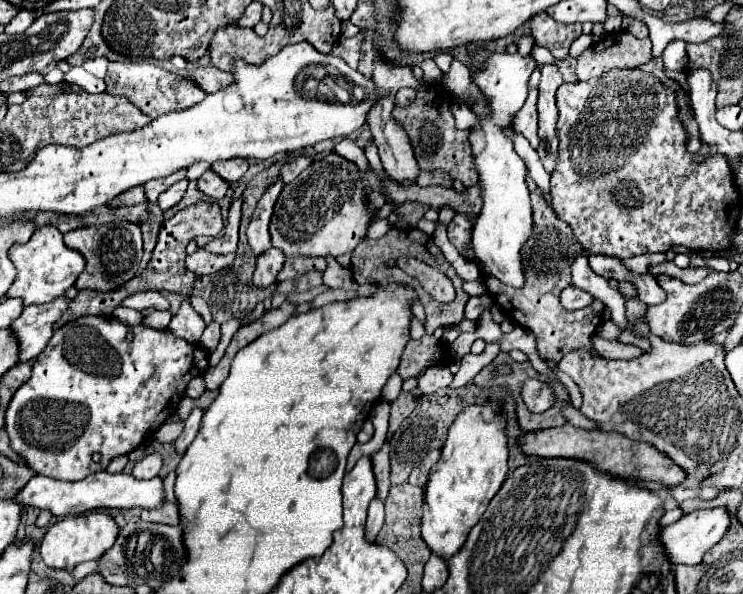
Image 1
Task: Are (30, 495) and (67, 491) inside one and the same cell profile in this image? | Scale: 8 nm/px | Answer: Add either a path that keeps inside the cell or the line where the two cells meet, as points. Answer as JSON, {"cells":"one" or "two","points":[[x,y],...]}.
{"cells":"one","points":[[40,483]]}

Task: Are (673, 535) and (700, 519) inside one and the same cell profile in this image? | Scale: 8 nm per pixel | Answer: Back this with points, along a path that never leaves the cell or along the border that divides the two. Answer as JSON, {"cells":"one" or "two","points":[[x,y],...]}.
{"cells":"one","points":[[695,525]]}

